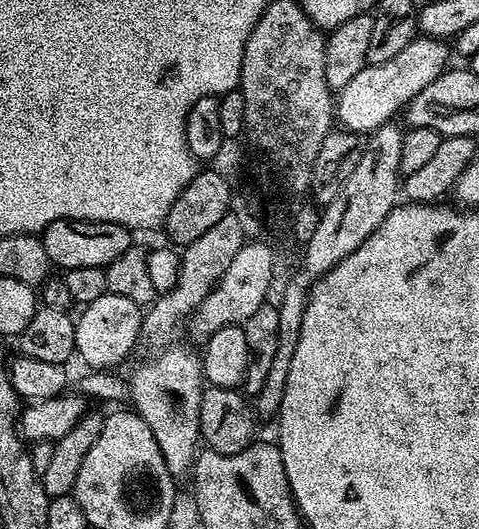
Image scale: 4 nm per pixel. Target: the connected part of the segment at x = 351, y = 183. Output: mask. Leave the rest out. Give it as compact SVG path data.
M394 123L381 125L365 138L364 148L358 157L355 170L349 175L338 194L321 210L321 217L312 234L301 250L302 262L298 270L290 277L282 298L276 301L280 315L280 335L276 339L276 355L272 359L272 367L268 370L268 379L264 379L264 387L253 398L252 404L257 416L277 418L284 387L288 383L288 367L292 367L292 355L296 355L296 343L300 343L300 323L304 323L304 311L310 298L310 289L332 267L336 267L356 247L384 223L384 219L395 207L400 197L400 143L403 130L397 129Z

